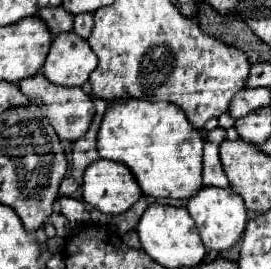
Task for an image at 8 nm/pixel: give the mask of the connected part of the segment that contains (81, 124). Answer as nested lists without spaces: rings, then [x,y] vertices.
[[[41,74],[31,76],[29,80],[21,80],[19,88],[21,88],[21,92],[25,92],[25,96],[29,96],[31,100],[37,100],[37,104],[43,108],[45,116],[49,118],[49,122],[53,124],[53,128],[61,140],[75,142],[81,136],[85,136],[85,132],[89,130],[93,114],[95,114],[95,104],[93,104],[93,98],[89,94],[85,94],[81,88],[59,88],[57,84],[49,82]]]

